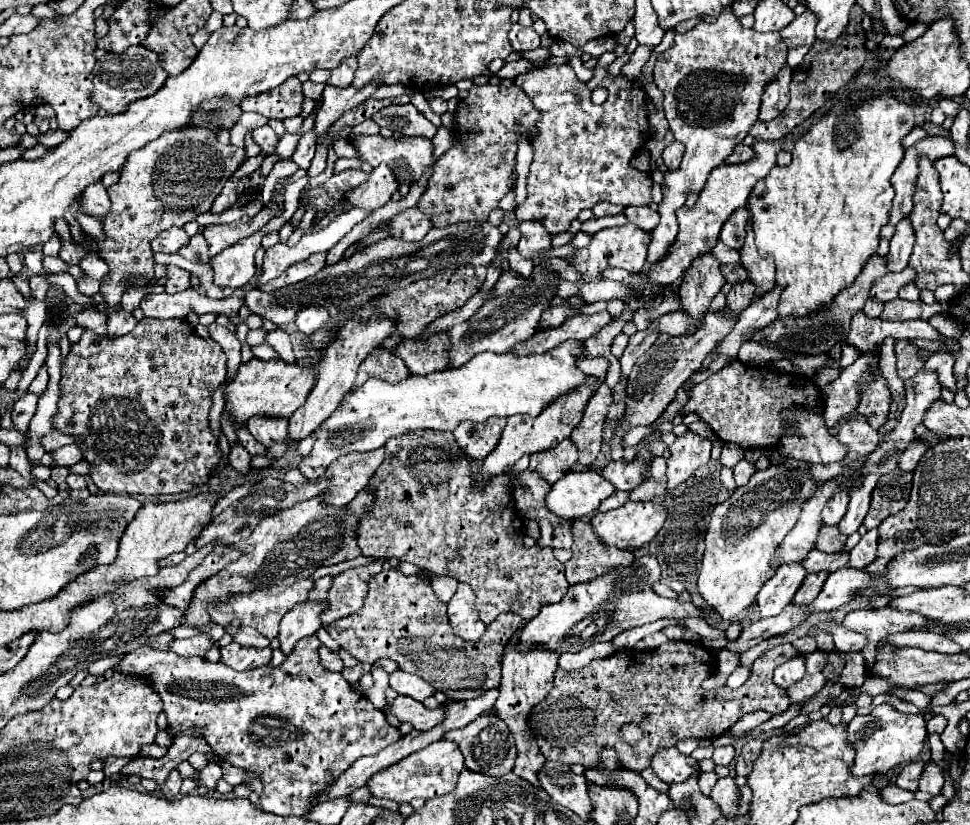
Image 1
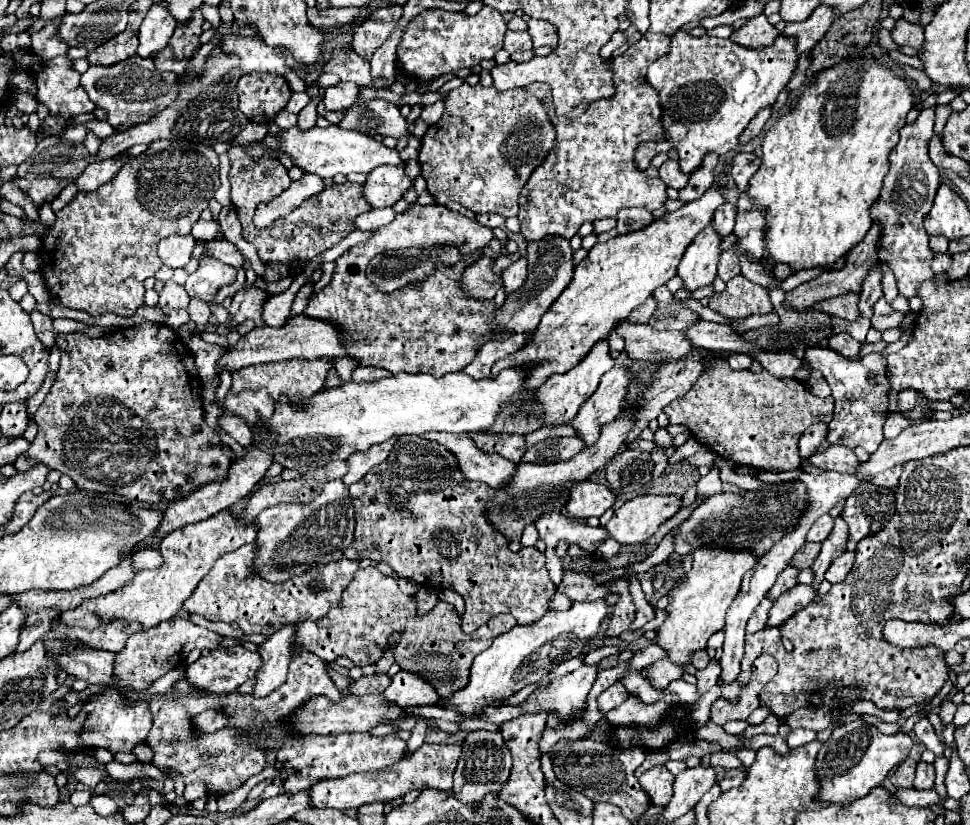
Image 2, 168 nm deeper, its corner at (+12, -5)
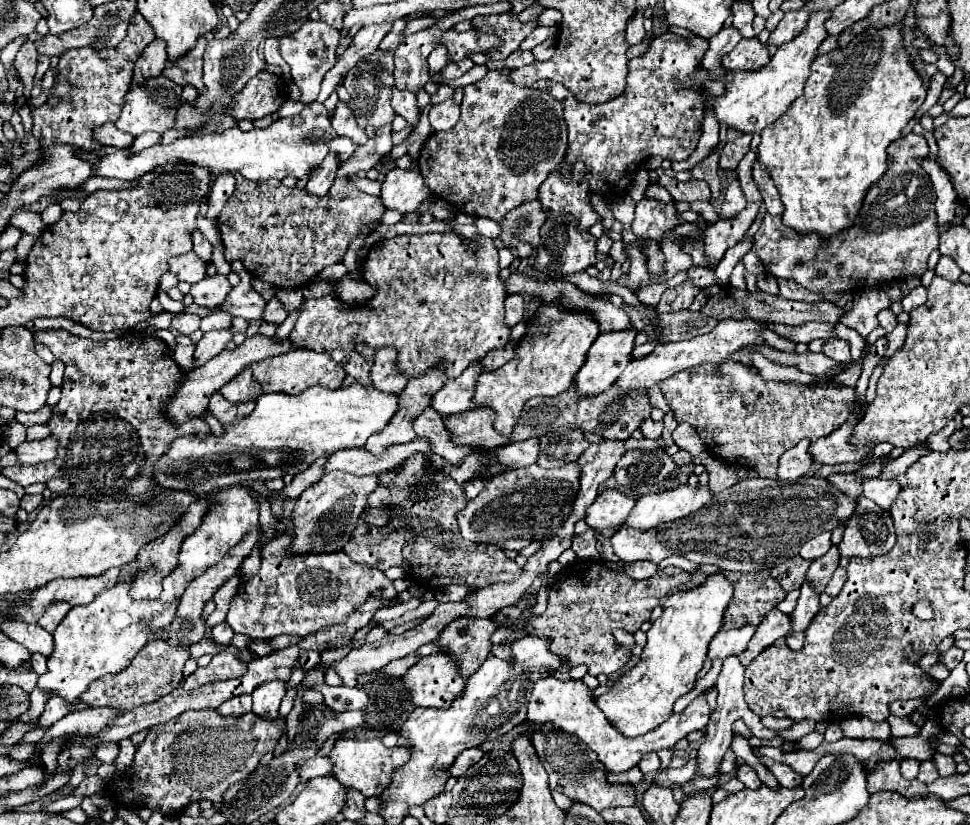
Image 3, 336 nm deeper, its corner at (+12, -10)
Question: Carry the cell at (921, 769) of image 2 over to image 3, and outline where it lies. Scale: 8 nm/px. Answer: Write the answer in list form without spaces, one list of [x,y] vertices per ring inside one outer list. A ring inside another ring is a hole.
[[[923,761],[921,763],[917,779],[923,781],[923,783],[933,783],[935,779],[939,779],[939,773],[937,773],[937,767],[933,765],[933,761]]]

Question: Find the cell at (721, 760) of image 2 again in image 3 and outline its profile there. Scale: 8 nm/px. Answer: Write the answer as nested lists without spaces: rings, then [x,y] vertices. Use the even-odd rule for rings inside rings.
[[[749,765],[739,767],[739,771],[737,771],[737,779],[741,779],[741,781],[745,783],[745,787],[749,787],[749,789],[757,789],[757,787],[761,787],[761,781],[759,781],[757,773],[755,773]]]

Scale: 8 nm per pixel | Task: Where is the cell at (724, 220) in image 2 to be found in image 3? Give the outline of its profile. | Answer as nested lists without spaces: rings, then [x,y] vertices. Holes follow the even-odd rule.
[[[733,179],[725,191],[725,201],[723,201],[723,207],[721,207],[721,217],[733,217],[735,213],[739,213],[741,209],[745,209],[747,201],[745,201],[745,195],[739,187],[739,181]]]

